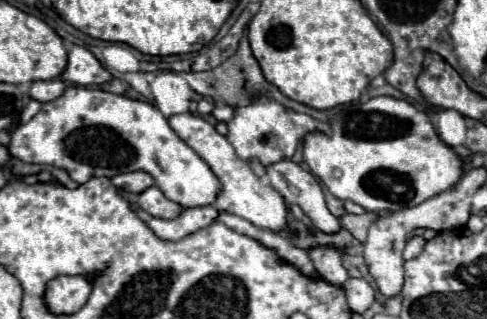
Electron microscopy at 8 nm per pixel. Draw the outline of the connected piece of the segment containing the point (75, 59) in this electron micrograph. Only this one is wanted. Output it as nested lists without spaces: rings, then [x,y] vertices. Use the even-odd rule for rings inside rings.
[[[74,45],[68,51],[68,65],[66,71],[60,75],[60,79],[76,85],[102,85],[110,83],[112,75],[86,47]]]

